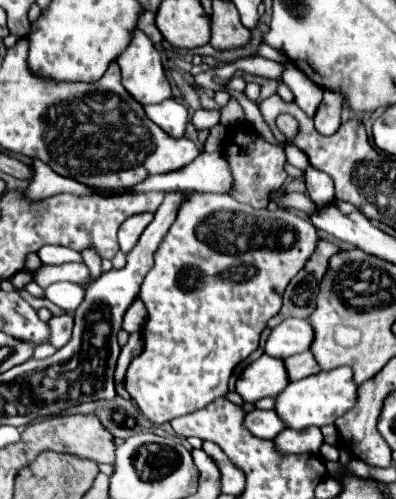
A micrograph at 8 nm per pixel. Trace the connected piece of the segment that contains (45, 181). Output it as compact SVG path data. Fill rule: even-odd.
M34 160L34 170L36 170L36 174L30 180L28 188L24 190L24 196L28 200L44 200L48 196L56 196L56 194L64 194L64 192L76 194L76 196L92 196L92 194L96 194L96 192L92 192L92 188L52 172L40 160Z

